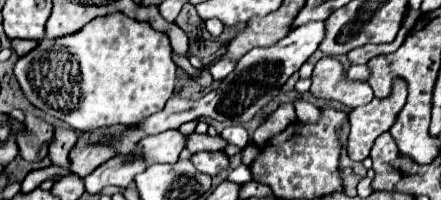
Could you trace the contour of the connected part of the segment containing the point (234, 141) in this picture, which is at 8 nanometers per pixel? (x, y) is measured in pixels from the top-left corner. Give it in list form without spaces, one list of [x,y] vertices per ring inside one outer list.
[[[241,125],[227,127],[221,135],[223,135],[231,145],[237,145],[239,149],[243,149],[243,147],[249,143],[249,133],[247,133],[245,127],[241,127]]]

